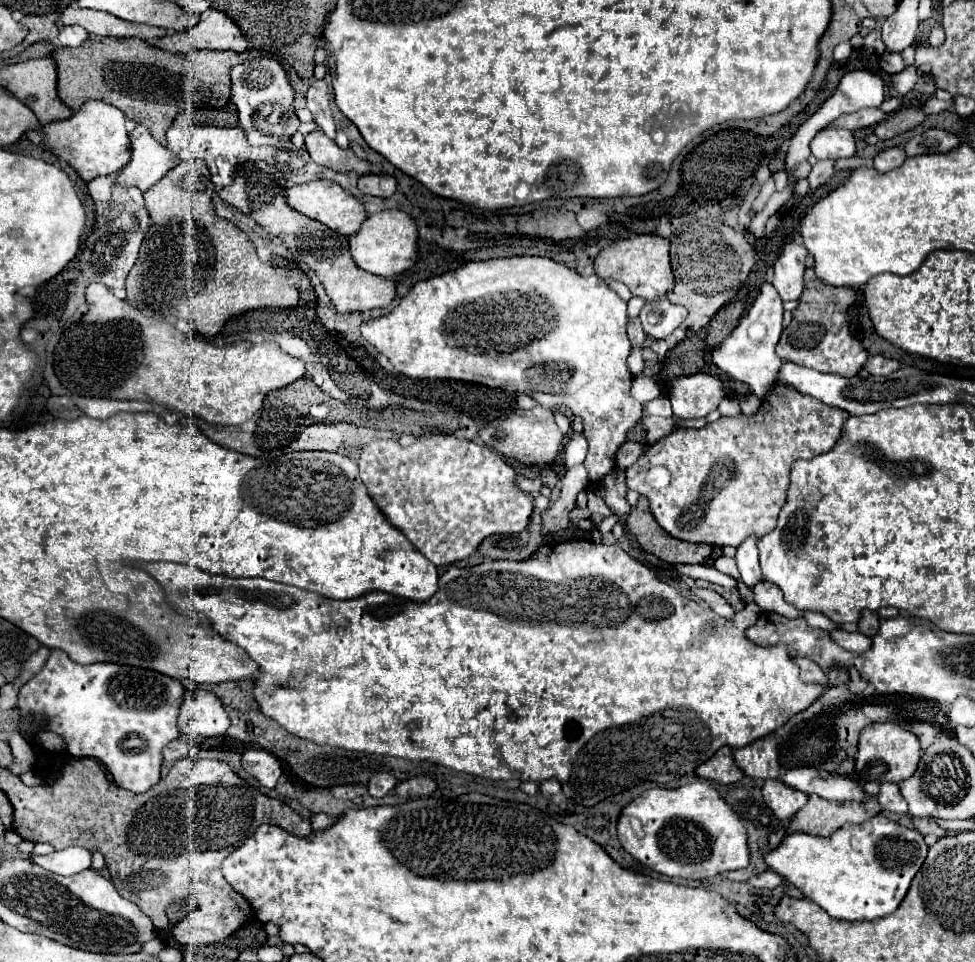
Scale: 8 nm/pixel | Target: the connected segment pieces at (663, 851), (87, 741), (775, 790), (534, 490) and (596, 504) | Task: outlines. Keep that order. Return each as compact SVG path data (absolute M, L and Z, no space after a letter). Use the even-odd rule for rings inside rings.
M705 780L685 784L677 790L667 788L651 788L645 790L639 798L627 804L617 822L617 834L621 846L637 858L641 864L657 870L665 876L685 878L685 880L707 880L721 872L741 870L749 866L749 842L747 830L743 828L739 816L729 808L727 800Z
M51 650L51 656L43 670L25 682L19 690L19 708L23 714L35 714L45 718L45 728L63 736L69 754L75 758L97 758L111 772L117 786L131 792L147 792L161 778L163 748L181 736L179 732L179 708L183 704L183 686L179 680L163 676L153 670L119 666L119 664L89 664L79 666L69 660L63 650ZM137 736L143 744L125 744L127 738Z
M779 778L765 780L761 792L763 792L763 800L767 802L767 806L781 820L791 818L807 802L807 794L803 794L803 792L799 792L795 788L791 790L791 786L783 784Z
M517 476L515 478L515 486L525 492L525 494L531 494L531 496L537 496L539 494L539 488L541 488L541 480L535 478L535 480L529 480L525 476Z
M591 485L591 493L587 493L587 498L587 507L591 514L601 514L604 517L608 517L613 514L605 504L604 500L601 498L598 486Z

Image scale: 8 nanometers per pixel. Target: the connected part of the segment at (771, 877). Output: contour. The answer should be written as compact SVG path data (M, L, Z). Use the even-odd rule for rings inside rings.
M767 870L767 872L759 874L759 876L749 878L747 882L749 882L751 886L755 886L755 888L777 888L777 886L781 886L781 884L783 884L783 878L781 878L777 872Z

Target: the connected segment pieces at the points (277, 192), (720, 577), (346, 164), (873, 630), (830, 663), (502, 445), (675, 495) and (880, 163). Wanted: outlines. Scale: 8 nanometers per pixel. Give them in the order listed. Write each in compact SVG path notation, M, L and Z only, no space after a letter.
M245 162L245 164L239 164L233 184L225 186L219 192L219 196L227 204L241 210L243 214L251 216L271 236L283 238L289 244L289 248L293 250L293 254L303 258L309 264L309 268L319 274L337 312L345 314L345 312L389 306L397 296L397 290L395 290L397 280L393 280L393 278L389 280L389 278L359 270L359 266L353 264L353 260L351 260L347 238L339 232L331 232L331 228L327 228L325 224L319 224L315 220L305 218L303 214L291 210L287 200L283 200L285 188L281 184L283 184L283 174L279 174L277 170L271 170L271 172L267 170L267 174L265 174L265 170L259 166L259 162Z
M677 564L677 570L681 572L681 574L687 574L687 576L691 576L691 578L699 578L699 580L705 580L705 582L711 582L711 584L717 584L717 586L721 586L721 588L725 588L725 590L737 590L739 588L738 581L723 572L719 572L717 568L713 568L713 566L701 566L701 564L695 564L695 566L691 566L691 564Z
M313 130L305 136L305 146L313 162L331 168L335 172L357 172L357 174L367 174L371 170L371 164L357 158L351 150L343 150L337 146L335 140L327 138L325 132Z
M871 610L863 612L863 616L857 622L857 630L863 632L867 638L873 638L877 634L877 628L879 628L879 616Z
M763 612L761 618L757 620L757 624L751 626L751 628L747 630L747 638L749 638L751 642L755 642L755 644L761 646L763 640L769 638L769 634L771 634L771 638L779 638L781 642L785 642L787 648L789 648L793 654L797 654L797 656L807 656L807 658L811 658L813 662L821 664L821 668L823 668L825 672L839 670L839 684L845 684L845 680L847 680L847 670L853 666L853 658L855 658L855 654L851 654L851 652L839 648L837 644L833 644L827 632L817 630L817 628L809 628L807 622L805 622L803 618L789 620L789 618L781 616L781 614Z
M535 406L531 410L519 410L519 412L511 414L497 428L483 428L479 432L479 438L489 448L493 448L495 452L499 452L501 456L517 460L517 462L521 462L525 466L529 466L529 464L543 466L543 464L553 462L555 456L559 454L561 444L563 444L563 434L561 434L559 426L553 420L553 412L547 410L547 408L541 408L541 406Z
M779 384L765 398L763 408L753 418L721 416L705 428L677 428L669 436L657 440L633 466L625 470L627 486L649 500L653 518L673 538L717 546L739 546L749 534L761 538L777 526L779 512L787 502L791 464L799 458L813 458L829 452L847 418L849 414Z
M895 146L895 148L887 148L887 150L883 150L881 154L875 156L873 168L879 170L881 174L885 174L885 172L889 172L889 170L899 168L905 158L907 158L907 154L905 154L903 148L897 148L897 146Z

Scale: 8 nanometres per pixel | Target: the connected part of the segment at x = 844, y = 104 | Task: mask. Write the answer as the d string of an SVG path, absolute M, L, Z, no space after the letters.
M869 70L847 72L847 74L841 78L841 82L839 82L835 94L833 94L829 100L825 100L825 104L823 104L805 124L801 124L799 130L797 130L797 134L791 138L791 146L789 146L789 152L787 152L787 158L785 158L785 172L791 174L801 162L805 162L805 160L811 156L811 152L809 152L809 142L813 140L813 136L815 136L823 126L831 124L831 122L833 122L837 116L841 116L841 114L853 114L853 112L859 112L859 110L863 110L863 108L879 108L883 100L885 100L885 84L883 84L883 80L881 80L877 74L873 74L873 72L869 72Z

